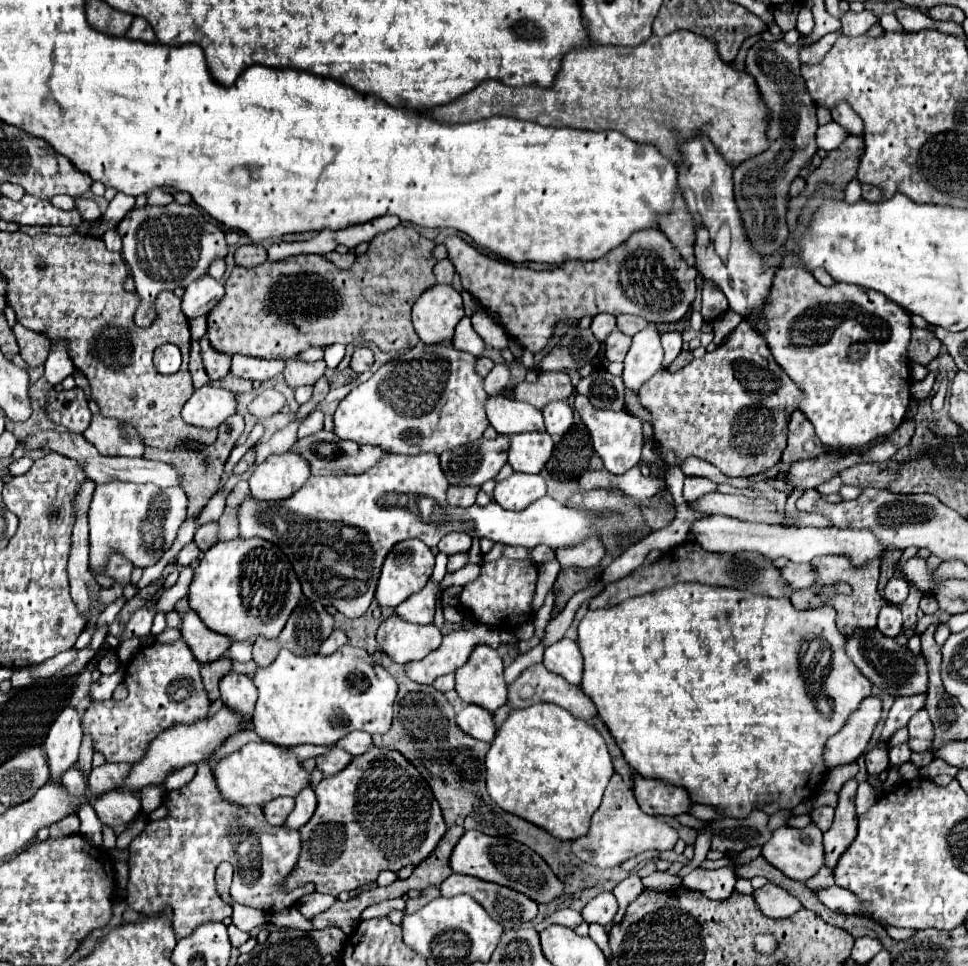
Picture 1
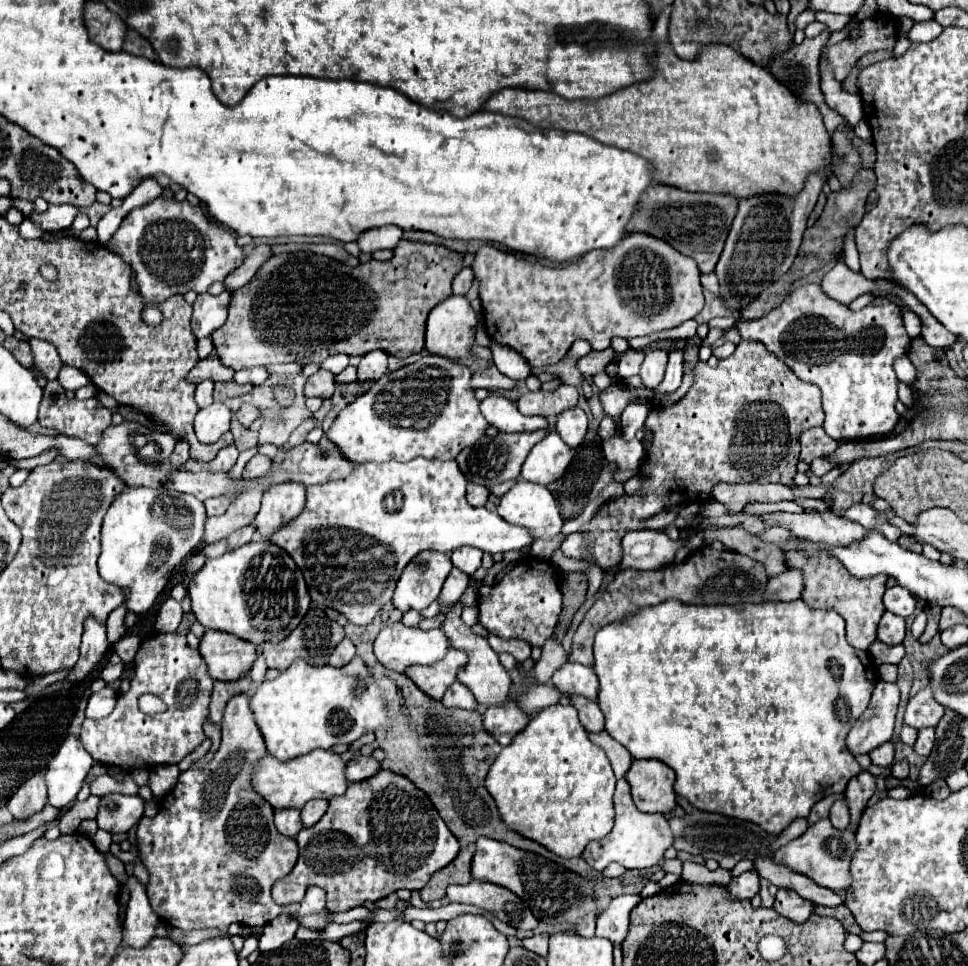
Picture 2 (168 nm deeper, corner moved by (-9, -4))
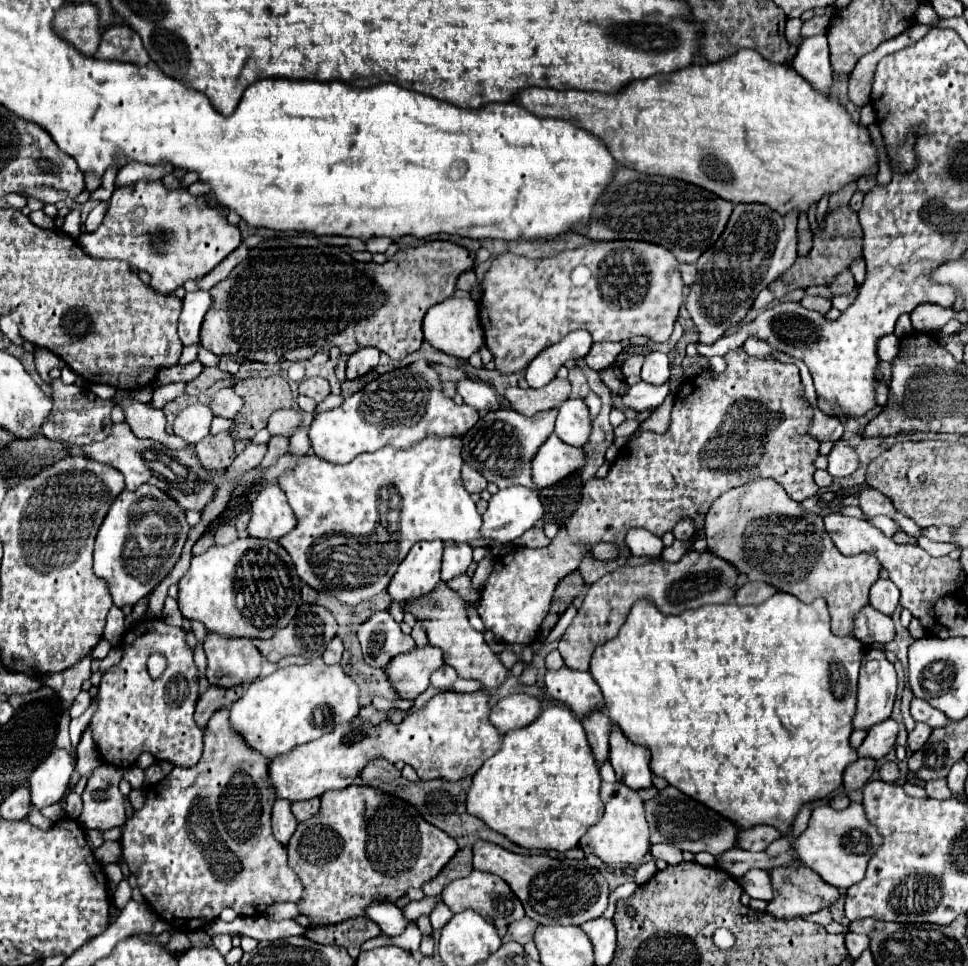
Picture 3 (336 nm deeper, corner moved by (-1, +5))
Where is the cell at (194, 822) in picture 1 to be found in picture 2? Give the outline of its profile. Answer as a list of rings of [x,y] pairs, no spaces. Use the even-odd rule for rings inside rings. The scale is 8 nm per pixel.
[[[238,693],[234,695],[224,711],[222,719],[222,743],[216,751],[210,765],[202,771],[188,769],[180,773],[176,787],[164,797],[162,809],[156,817],[142,817],[138,823],[138,851],[140,859],[148,869],[150,881],[146,885],[146,893],[152,905],[152,911],[166,919],[172,927],[182,931],[192,929],[218,929],[228,931],[232,923],[242,925],[266,925],[278,915],[302,917],[320,913],[326,907],[324,889],[308,889],[306,897],[300,903],[292,905],[276,905],[272,901],[270,889],[274,881],[286,877],[296,861],[298,861],[298,843],[292,837],[284,837],[274,827],[274,809],[270,803],[262,801],[250,789],[250,773],[258,757],[266,755],[264,737],[254,719],[254,711],[250,707],[250,695]]]

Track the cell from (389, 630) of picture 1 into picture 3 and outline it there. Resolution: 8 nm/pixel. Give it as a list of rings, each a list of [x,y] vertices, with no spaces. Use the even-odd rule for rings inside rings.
[[[388,610],[374,612],[360,628],[358,640],[362,646],[364,662],[374,668],[384,668],[394,656],[416,648],[412,636],[400,630]]]

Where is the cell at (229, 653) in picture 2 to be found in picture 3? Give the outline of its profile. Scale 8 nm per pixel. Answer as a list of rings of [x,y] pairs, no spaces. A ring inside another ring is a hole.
[[[210,632],[204,650],[208,658],[206,678],[212,686],[232,688],[250,684],[260,676],[264,658],[250,638],[222,638]]]

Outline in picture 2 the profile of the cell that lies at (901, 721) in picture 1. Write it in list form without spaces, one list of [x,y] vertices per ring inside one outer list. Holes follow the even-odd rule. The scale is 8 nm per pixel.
[[[932,683],[928,687],[924,687],[920,693],[916,693],[906,707],[904,713],[904,723],[914,727],[914,729],[922,729],[922,727],[936,727],[940,717],[944,715],[944,707],[934,699],[932,693]]]

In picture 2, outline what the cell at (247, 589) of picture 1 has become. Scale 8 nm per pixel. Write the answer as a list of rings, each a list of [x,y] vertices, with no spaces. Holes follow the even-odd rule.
[[[270,541],[246,543],[222,557],[208,559],[188,587],[192,613],[206,629],[232,633],[254,645],[282,641],[310,607],[306,581],[294,559]]]

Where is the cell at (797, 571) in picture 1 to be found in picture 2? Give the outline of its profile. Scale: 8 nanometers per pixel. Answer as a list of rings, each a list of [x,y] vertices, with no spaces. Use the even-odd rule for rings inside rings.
[[[788,569],[776,577],[770,577],[766,591],[768,601],[796,601],[802,597],[804,573],[800,569]]]

